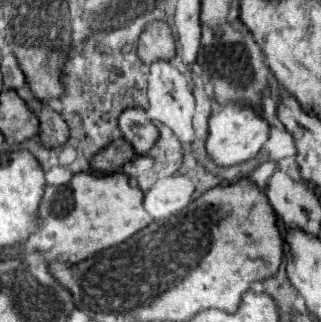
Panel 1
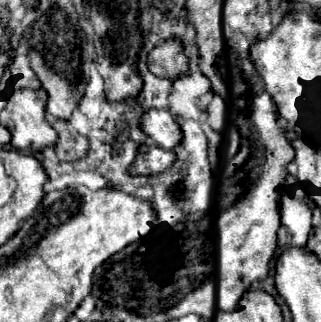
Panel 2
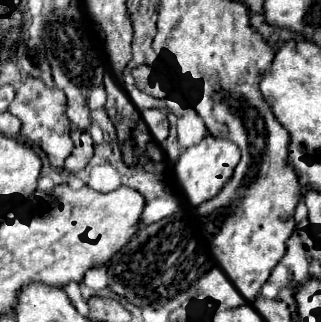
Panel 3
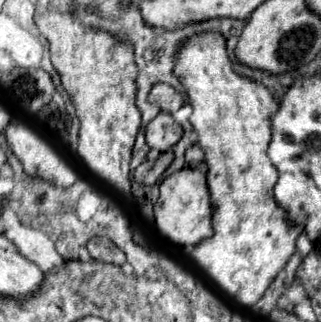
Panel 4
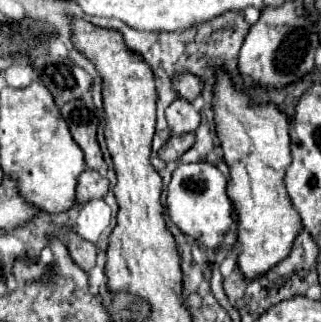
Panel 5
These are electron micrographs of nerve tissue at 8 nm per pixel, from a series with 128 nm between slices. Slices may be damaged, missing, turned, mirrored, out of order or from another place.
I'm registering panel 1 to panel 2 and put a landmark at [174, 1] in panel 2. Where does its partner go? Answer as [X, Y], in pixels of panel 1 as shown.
[165, 0]

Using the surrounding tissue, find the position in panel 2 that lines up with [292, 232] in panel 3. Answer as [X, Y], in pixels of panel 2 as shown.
[294, 221]

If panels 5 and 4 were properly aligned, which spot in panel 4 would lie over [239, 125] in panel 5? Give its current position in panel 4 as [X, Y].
[230, 135]

